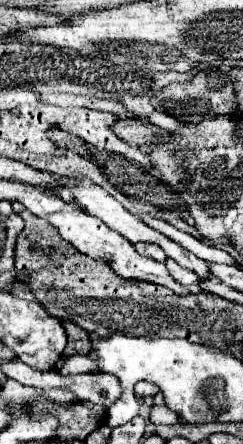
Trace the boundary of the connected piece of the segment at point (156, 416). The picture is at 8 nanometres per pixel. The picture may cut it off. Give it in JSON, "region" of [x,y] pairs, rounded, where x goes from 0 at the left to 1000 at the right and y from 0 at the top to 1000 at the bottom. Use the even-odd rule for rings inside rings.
{"region":[[[626,914],[617,950],[626,955],[733,955],[733,937],[708,923],[691,923],[683,914]]]}

